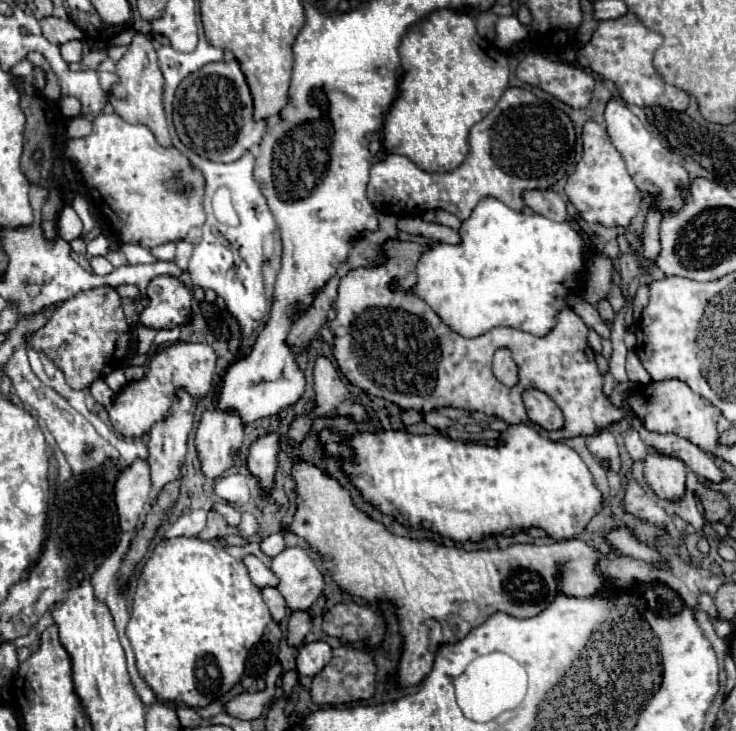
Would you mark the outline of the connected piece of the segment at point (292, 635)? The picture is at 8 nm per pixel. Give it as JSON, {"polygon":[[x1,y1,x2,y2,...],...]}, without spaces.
{"polygon":[[293,612,291,618,289,618,289,624,287,624,287,642,289,646,301,646,305,634,309,632,311,628,311,618,307,612]]}

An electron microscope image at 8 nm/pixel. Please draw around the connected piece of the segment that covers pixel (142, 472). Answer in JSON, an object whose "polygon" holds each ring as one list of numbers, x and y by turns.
{"polygon":[[135,460,129,468,121,472,115,486,119,524,123,532,131,532,139,528,141,514,151,496,151,478,149,464,145,460]]}

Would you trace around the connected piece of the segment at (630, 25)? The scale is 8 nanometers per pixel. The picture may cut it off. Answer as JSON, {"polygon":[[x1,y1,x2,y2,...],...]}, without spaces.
{"polygon":[[627,12,615,20,601,20,587,46,579,50,577,62,583,68,591,68,595,74,611,80,627,104,651,108,661,106,667,110,683,112,689,104,689,94,673,84,667,84,653,66,653,52,657,46,661,46,661,42,663,38,659,34,647,30,635,14]]}

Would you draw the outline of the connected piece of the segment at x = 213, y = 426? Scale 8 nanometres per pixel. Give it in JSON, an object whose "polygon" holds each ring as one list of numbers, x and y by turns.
{"polygon":[[219,408,203,412,195,436,195,448,205,478,215,480,229,470,241,444,243,424,235,412,221,412]]}

